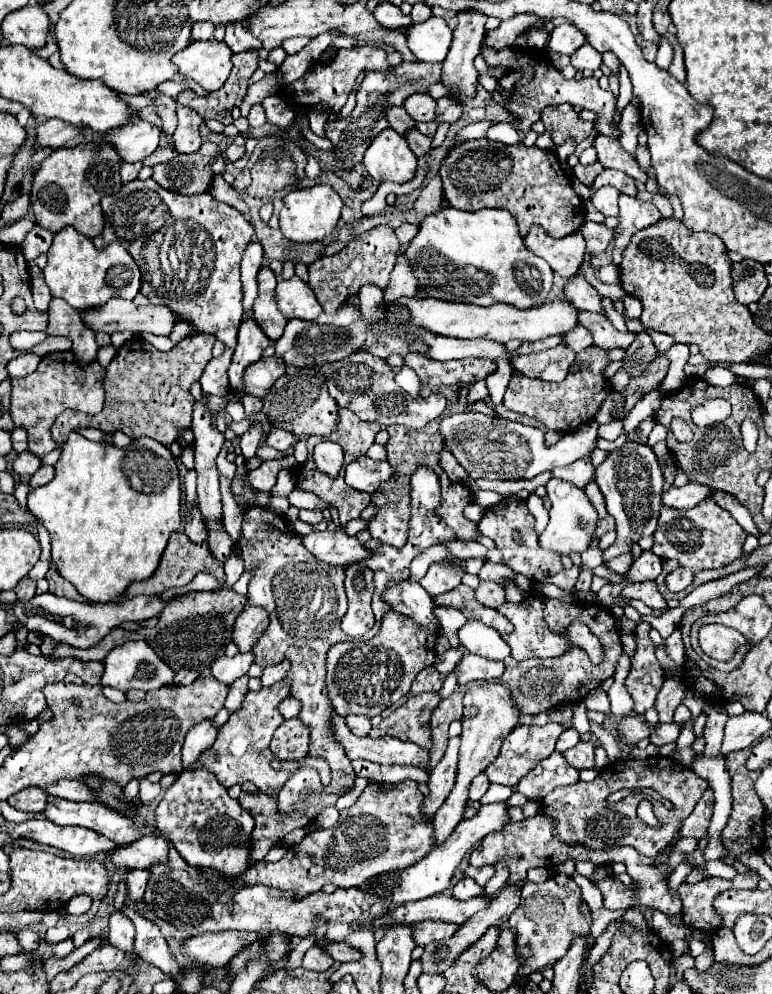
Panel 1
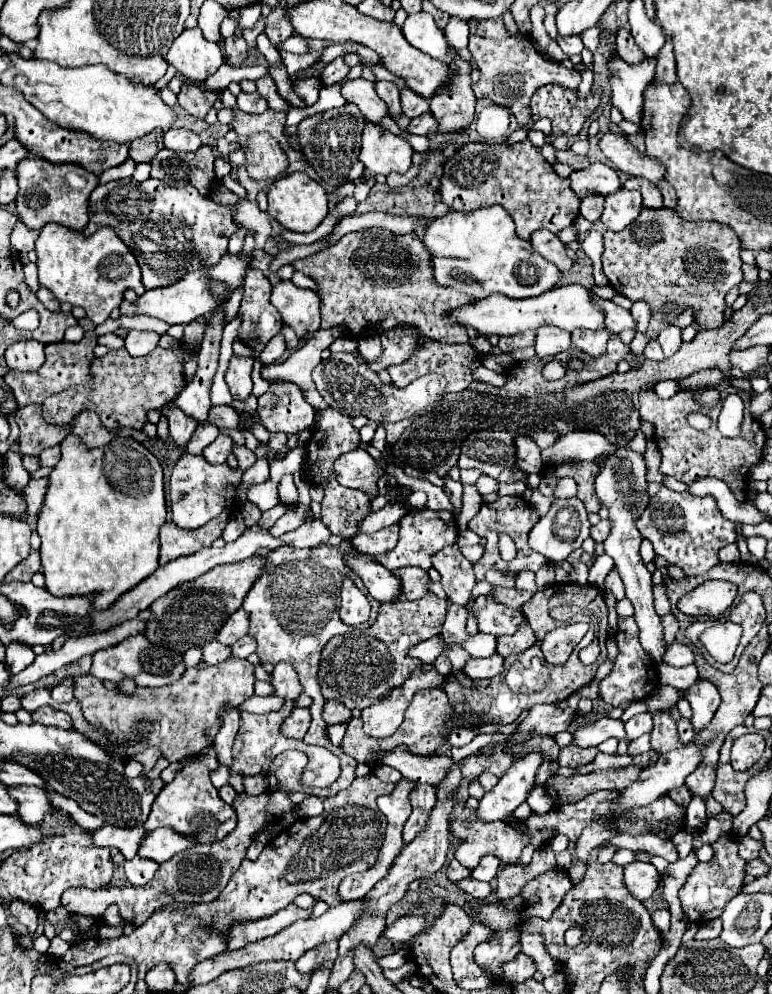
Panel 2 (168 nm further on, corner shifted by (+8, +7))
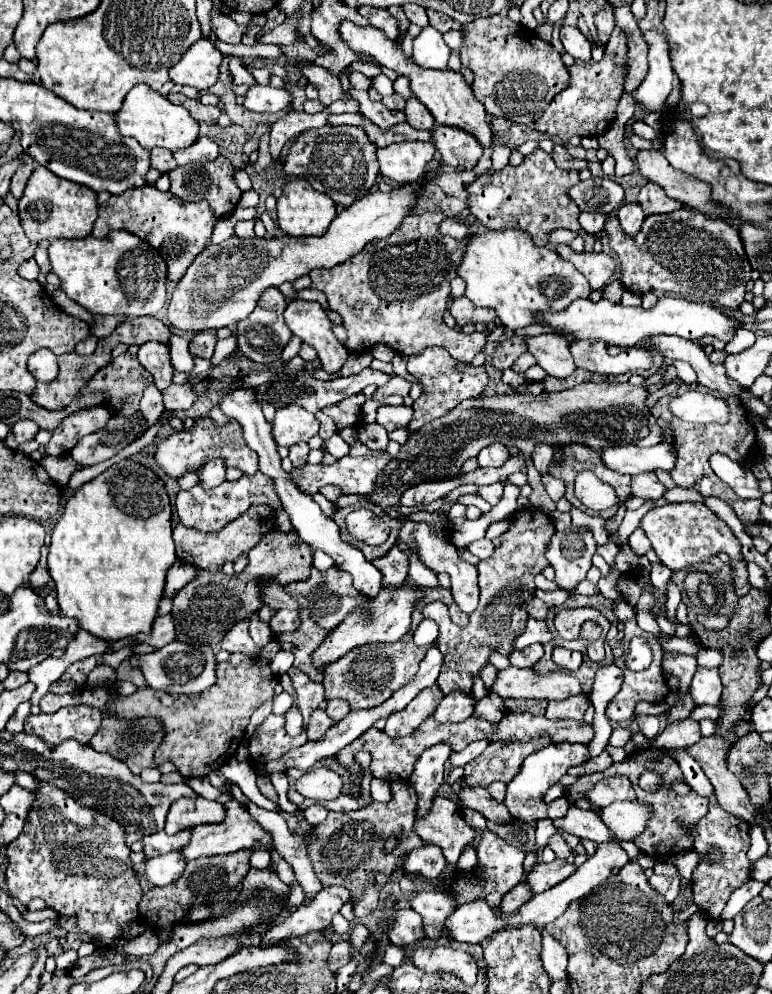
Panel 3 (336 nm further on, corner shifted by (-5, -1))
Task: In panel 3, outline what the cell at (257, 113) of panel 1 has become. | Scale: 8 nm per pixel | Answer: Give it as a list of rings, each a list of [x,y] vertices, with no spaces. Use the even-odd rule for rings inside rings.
[[[254,84],[250,86],[244,106],[252,112],[282,112],[288,106],[292,106],[292,96],[282,90],[282,88],[272,88],[272,86],[262,86]]]

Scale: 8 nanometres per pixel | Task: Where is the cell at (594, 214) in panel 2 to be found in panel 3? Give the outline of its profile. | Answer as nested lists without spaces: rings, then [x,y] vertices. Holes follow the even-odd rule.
[[[582,212],[578,216],[580,222],[580,230],[588,232],[588,234],[600,234],[604,228],[604,214],[592,214],[592,212]]]

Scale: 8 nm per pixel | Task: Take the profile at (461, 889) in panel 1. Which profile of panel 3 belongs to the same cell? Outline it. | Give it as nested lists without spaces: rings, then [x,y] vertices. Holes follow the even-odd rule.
[[[520,882],[514,890],[510,890],[504,898],[502,898],[502,904],[500,904],[500,908],[504,910],[504,912],[516,912],[526,900],[530,900],[534,894],[532,894],[532,890],[528,888],[528,882]]]

